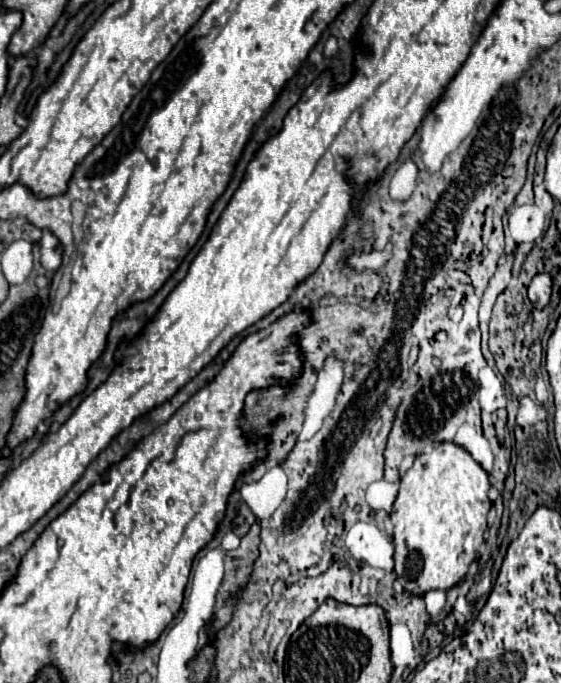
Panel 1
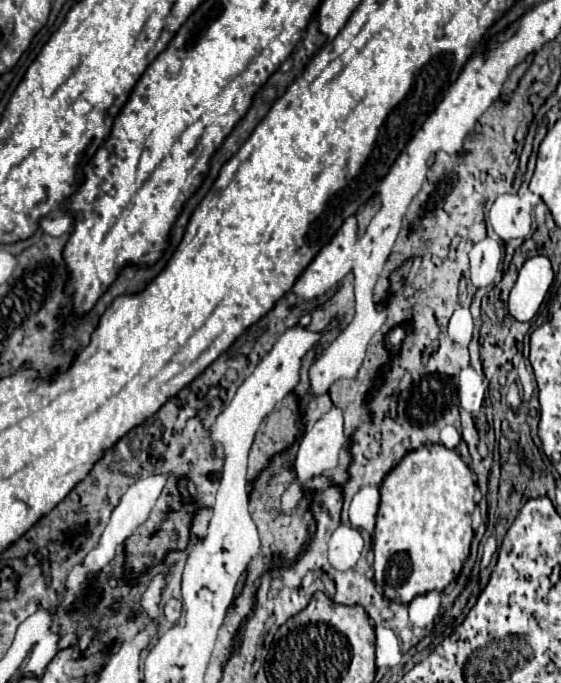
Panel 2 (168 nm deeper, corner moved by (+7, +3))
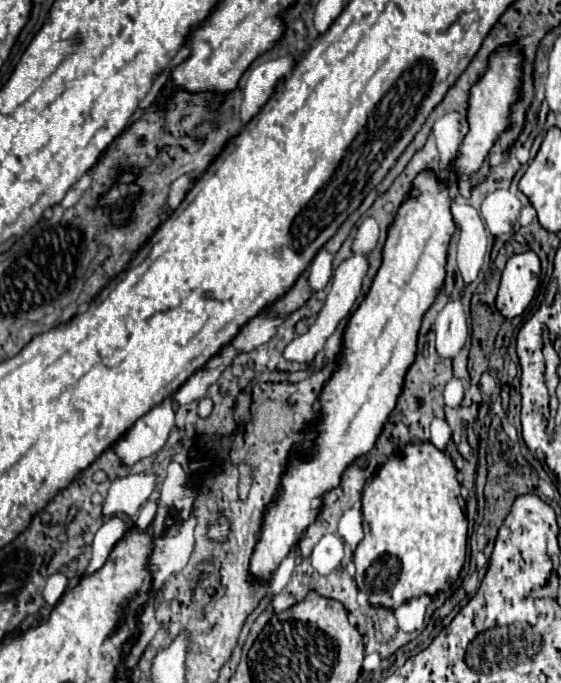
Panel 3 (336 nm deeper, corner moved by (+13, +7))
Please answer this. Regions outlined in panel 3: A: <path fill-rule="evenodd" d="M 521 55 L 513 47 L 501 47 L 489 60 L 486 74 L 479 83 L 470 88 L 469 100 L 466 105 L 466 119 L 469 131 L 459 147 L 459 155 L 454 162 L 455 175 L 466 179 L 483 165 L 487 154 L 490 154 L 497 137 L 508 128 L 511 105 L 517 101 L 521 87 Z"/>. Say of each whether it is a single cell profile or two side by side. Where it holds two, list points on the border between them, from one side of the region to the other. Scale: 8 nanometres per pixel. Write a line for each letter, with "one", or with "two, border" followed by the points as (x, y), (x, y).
A: one

